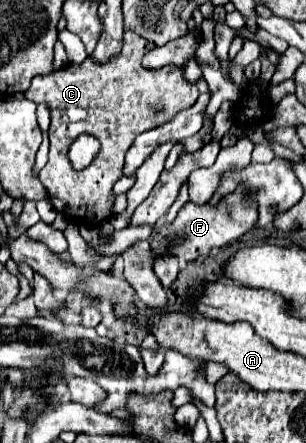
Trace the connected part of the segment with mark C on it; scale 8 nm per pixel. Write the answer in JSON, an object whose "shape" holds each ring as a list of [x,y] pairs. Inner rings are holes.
{"shape":[[[125,31],[121,55],[107,65],[95,65],[83,61],[79,65],[69,63],[57,73],[45,77],[33,77],[25,97],[33,103],[45,103],[51,111],[49,127],[49,161],[39,173],[39,181],[47,191],[47,199],[57,213],[67,217],[75,225],[101,225],[113,215],[113,185],[123,175],[125,153],[133,145],[135,137],[143,131],[155,129],[171,121],[179,111],[189,109],[199,91],[185,79],[185,71],[179,65],[163,65],[161,69],[145,69],[141,57],[155,45],[145,41],[133,31]],[[155,105],[163,105],[163,111],[153,111]],[[89,133],[101,141],[101,157],[77,173],[69,165],[69,147],[73,141]]]}

